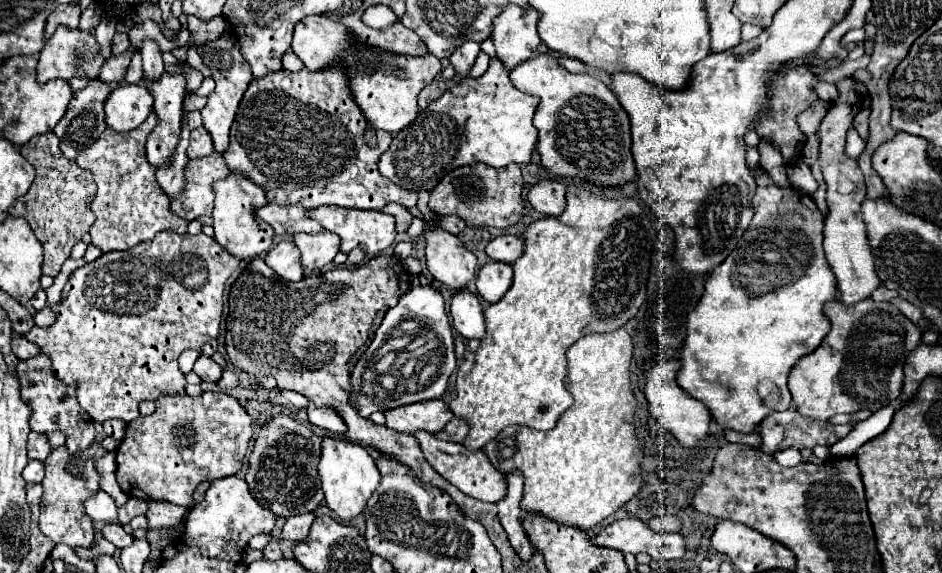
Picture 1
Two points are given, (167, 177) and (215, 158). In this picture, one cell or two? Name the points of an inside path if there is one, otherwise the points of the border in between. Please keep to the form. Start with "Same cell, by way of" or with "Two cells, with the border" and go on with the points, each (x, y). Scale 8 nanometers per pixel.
Two cells, with the border (172, 200), (175, 199), (175, 197), (179, 197), (179, 195), (183, 193), (183, 189), (185, 189), (186, 187), (185, 171), (189, 159)

